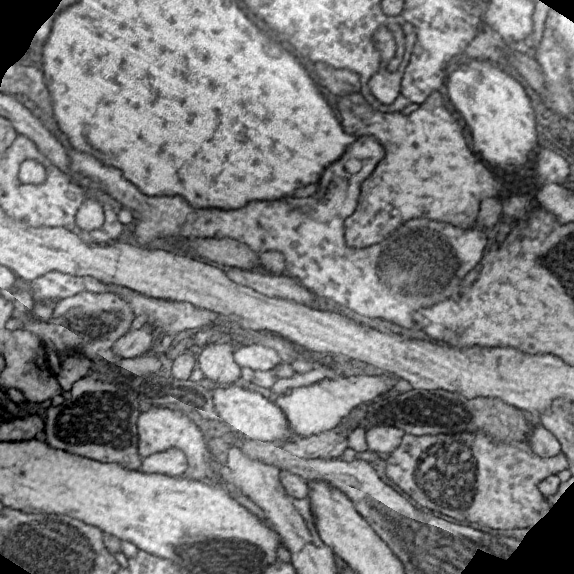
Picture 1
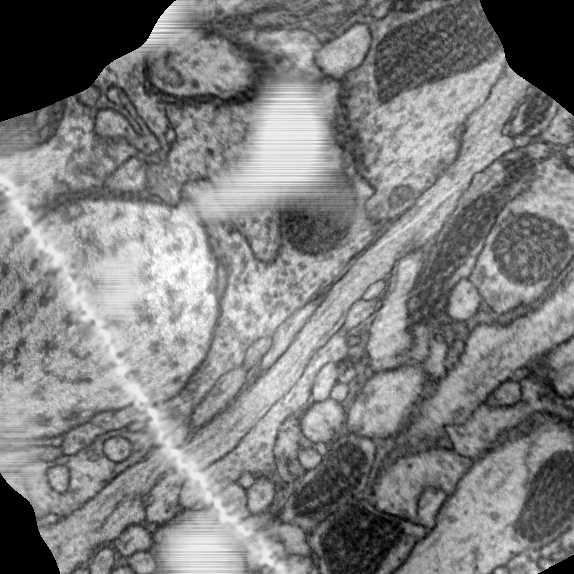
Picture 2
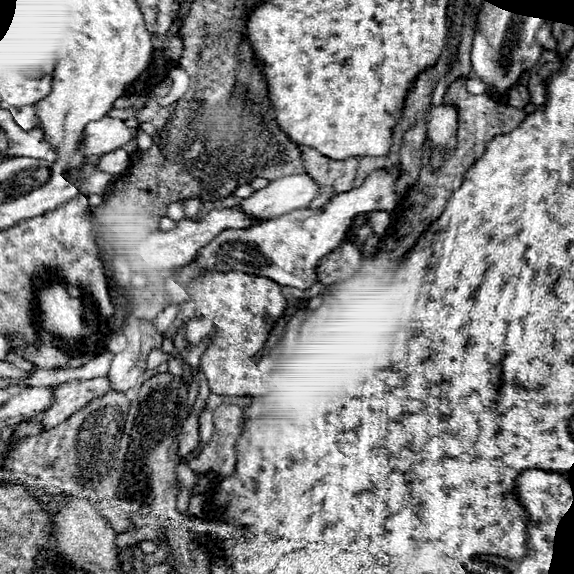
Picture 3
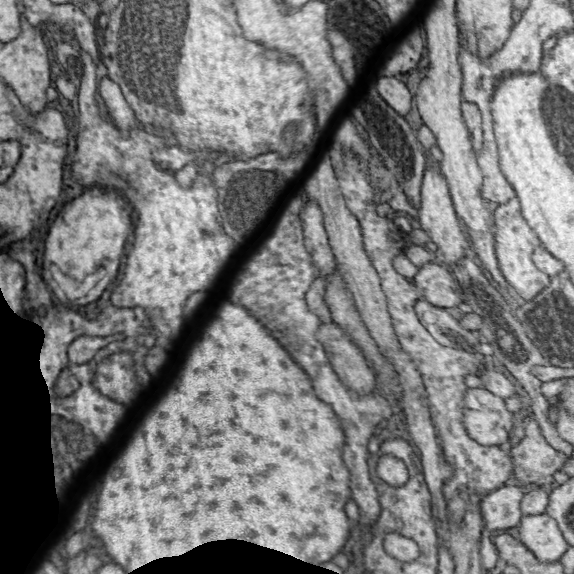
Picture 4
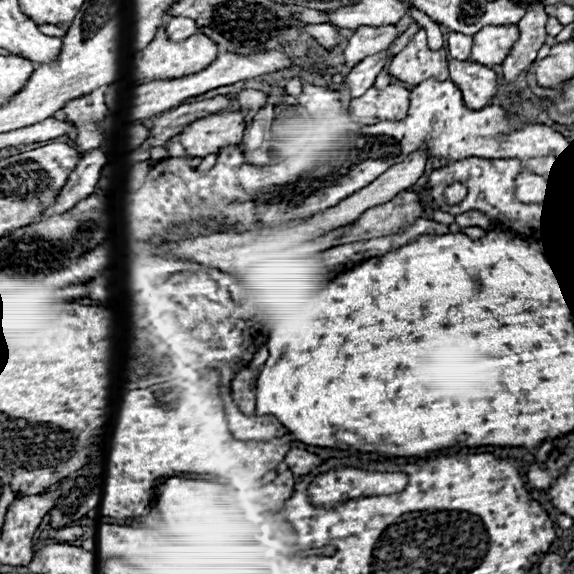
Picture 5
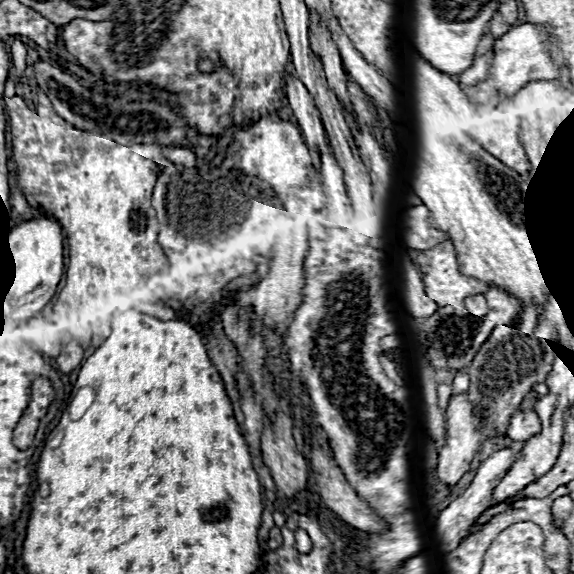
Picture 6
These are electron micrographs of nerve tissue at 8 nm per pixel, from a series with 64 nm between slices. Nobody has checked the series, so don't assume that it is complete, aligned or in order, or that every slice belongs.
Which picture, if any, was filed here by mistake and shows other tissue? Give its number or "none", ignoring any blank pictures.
3

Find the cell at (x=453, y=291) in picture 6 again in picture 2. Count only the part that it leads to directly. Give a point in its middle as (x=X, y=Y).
(x=395, y=494)

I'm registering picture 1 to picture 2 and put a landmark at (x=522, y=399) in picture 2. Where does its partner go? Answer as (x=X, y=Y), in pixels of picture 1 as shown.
(x=298, y=497)

